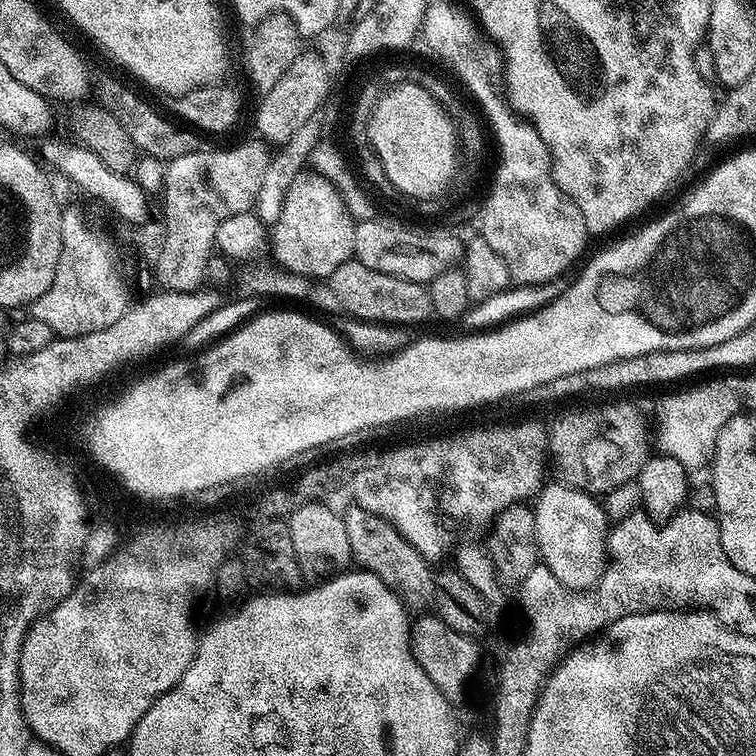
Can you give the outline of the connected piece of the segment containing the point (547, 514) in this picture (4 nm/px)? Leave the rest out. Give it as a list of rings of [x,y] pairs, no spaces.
[[[552,482],[541,489],[539,496],[535,499],[533,512],[535,514],[536,545],[539,547],[541,563],[547,566],[564,588],[572,591],[592,588],[600,580],[608,557],[608,519],[603,505],[587,492],[559,482]]]

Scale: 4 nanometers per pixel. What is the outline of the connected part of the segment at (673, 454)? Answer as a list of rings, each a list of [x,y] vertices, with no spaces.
[[[702,382],[685,392],[672,392],[664,396],[656,404],[656,428],[654,424],[654,444],[661,453],[674,462],[682,462],[689,470],[709,467],[715,454],[715,440],[719,431],[730,418],[741,411],[736,408],[736,396],[728,392],[728,388],[706,388]]]

